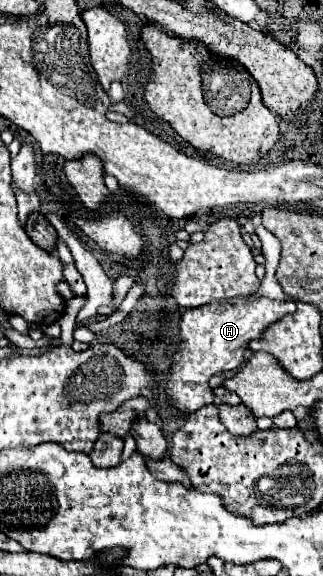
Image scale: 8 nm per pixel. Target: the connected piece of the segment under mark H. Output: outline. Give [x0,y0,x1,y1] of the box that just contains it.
[166,296,296,412]

